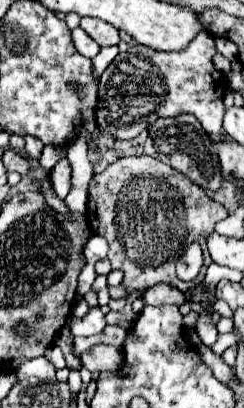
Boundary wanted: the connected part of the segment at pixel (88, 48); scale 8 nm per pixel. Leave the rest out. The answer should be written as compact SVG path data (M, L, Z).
M82 28L72 30L72 42L78 48L78 52L82 56L86 56L86 58L94 58L98 54L98 50L100 50L100 46Z

